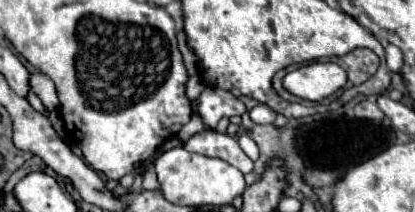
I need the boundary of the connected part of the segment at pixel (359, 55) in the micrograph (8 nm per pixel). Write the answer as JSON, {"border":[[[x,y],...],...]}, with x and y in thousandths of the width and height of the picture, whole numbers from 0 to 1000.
{"border":[[[855,231],[827,269],[802,269],[802,288],[827,288],[827,325],[841,354],[836,410],[870,401],[884,382],[913,316],[913,269],[894,231]]]}

